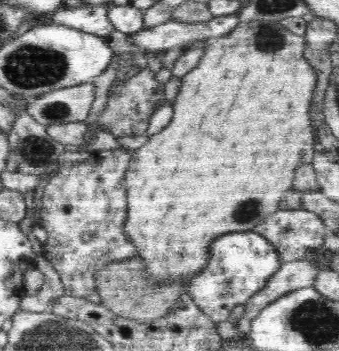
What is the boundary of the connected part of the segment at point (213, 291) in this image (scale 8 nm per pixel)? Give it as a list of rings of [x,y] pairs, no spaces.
[[[255,230],[231,232],[211,244],[208,264],[186,284],[186,291],[205,316],[215,324],[227,321],[234,307],[246,304],[268,284],[280,268],[279,252]]]

